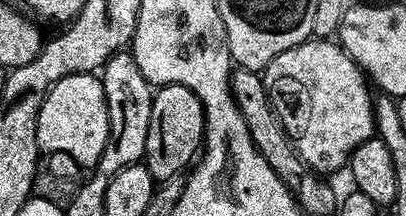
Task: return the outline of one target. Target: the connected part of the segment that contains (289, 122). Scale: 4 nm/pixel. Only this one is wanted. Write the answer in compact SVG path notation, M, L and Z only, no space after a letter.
M307 40L296 48L288 48L288 52L280 52L280 56L276 56L276 60L266 66L264 81L270 105L286 130L286 135L294 143L302 161L319 175L329 176L345 167L350 161L350 153L360 144L364 144L364 140L375 137L375 99L370 98L371 87L368 79L337 41Z

